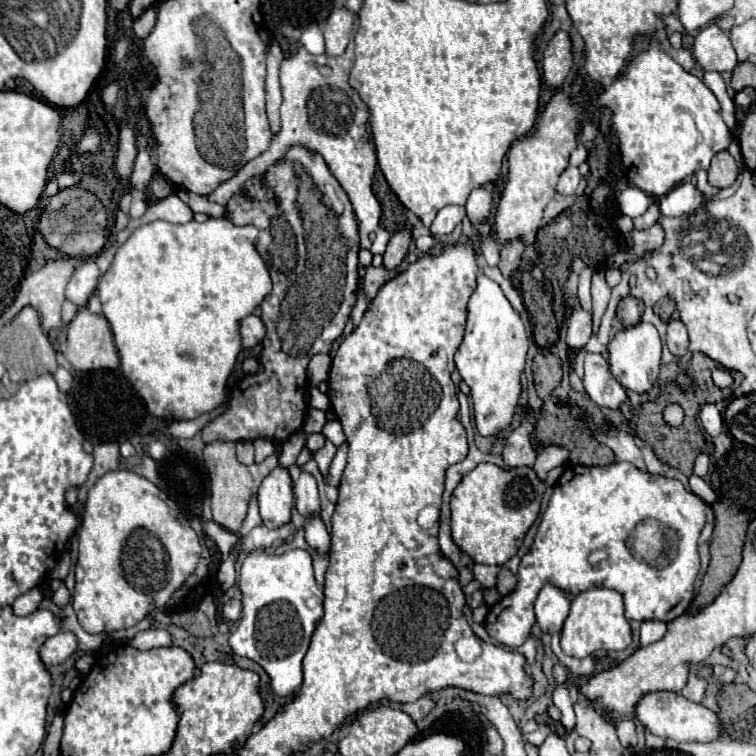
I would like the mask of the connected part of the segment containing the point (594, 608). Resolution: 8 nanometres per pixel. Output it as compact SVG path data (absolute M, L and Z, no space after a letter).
M593 587L573 597L569 617L565 619L565 625L561 629L561 647L567 655L587 657L597 649L619 651L625 649L629 643L631 643L631 627L629 621L625 619L623 597L617 591L605 587Z

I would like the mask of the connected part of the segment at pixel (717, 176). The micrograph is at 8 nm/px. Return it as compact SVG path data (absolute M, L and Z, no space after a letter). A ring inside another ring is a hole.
M721 151L713 157L711 167L709 167L709 183L715 187L729 187L737 181L739 167L729 151Z

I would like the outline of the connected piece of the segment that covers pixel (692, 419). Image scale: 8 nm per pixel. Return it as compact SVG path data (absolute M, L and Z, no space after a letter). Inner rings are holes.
M701 353L693 355L693 359L689 361L687 369L689 369L693 381L697 383L697 391L695 391L695 393L685 393L679 385L667 385L667 387L663 387L663 393L661 393L655 401L643 403L643 405L635 411L635 417L633 417L631 423L633 423L635 435L641 437L643 441L647 441L647 443L653 447L655 455L657 455L663 463L667 463L669 467L675 467L675 469L683 471L687 477L691 477L691 475L693 475L695 457L697 457L699 453L705 453L705 455L711 455L711 453L713 453L713 443L707 441L707 437L699 431L699 425L697 425L699 405L701 405L701 403L720 403L729 400L731 395L733 395L733 389L739 387L739 383L743 381L743 377L733 371L733 373L731 373L731 375L733 375L733 385L727 387L727 389L719 389L717 385L709 383L709 381L711 381L711 371L713 371L713 369L719 369L719 365L717 365L713 359L709 359L707 355L701 355ZM669 403L677 403L677 405L681 405L683 411L685 411L685 419L683 419L683 423L681 423L679 427L665 425L663 409L665 409Z

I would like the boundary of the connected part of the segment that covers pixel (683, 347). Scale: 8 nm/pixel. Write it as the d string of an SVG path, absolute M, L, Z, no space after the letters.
M673 319L669 321L669 325L667 325L667 347L677 357L683 357L687 353L689 335L687 335L687 329L681 321L673 321Z

